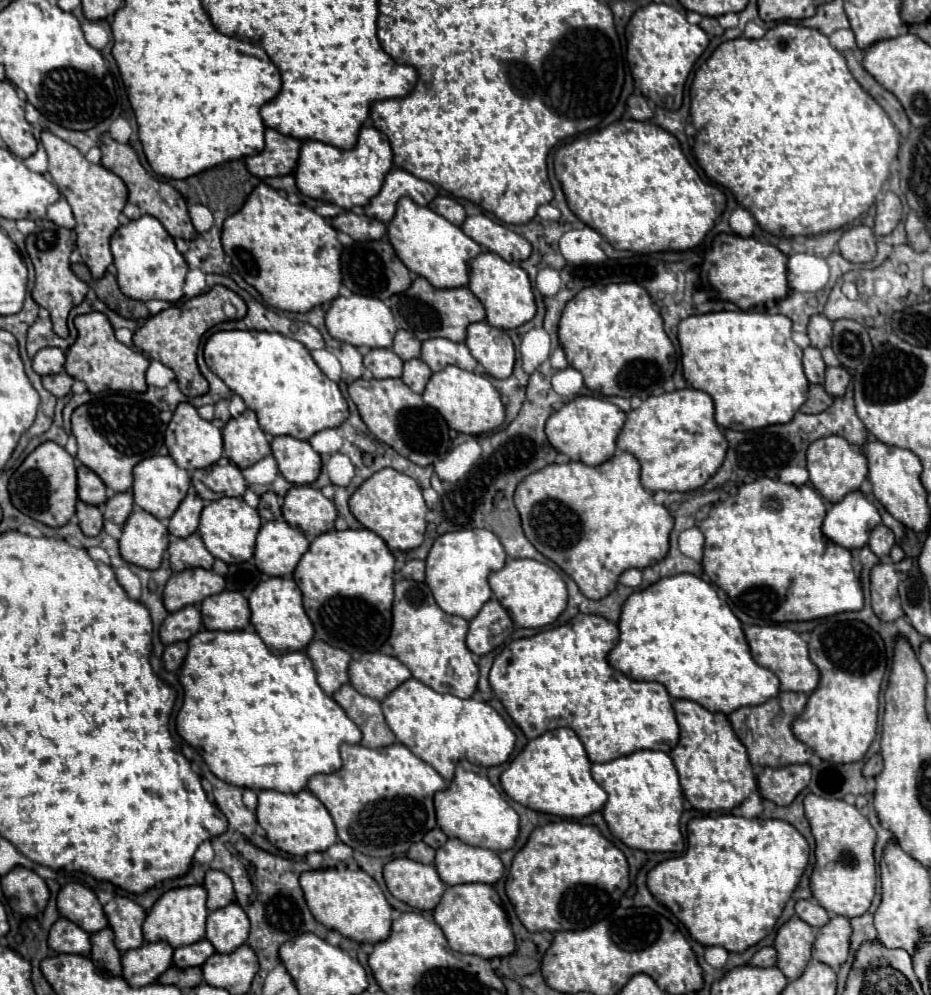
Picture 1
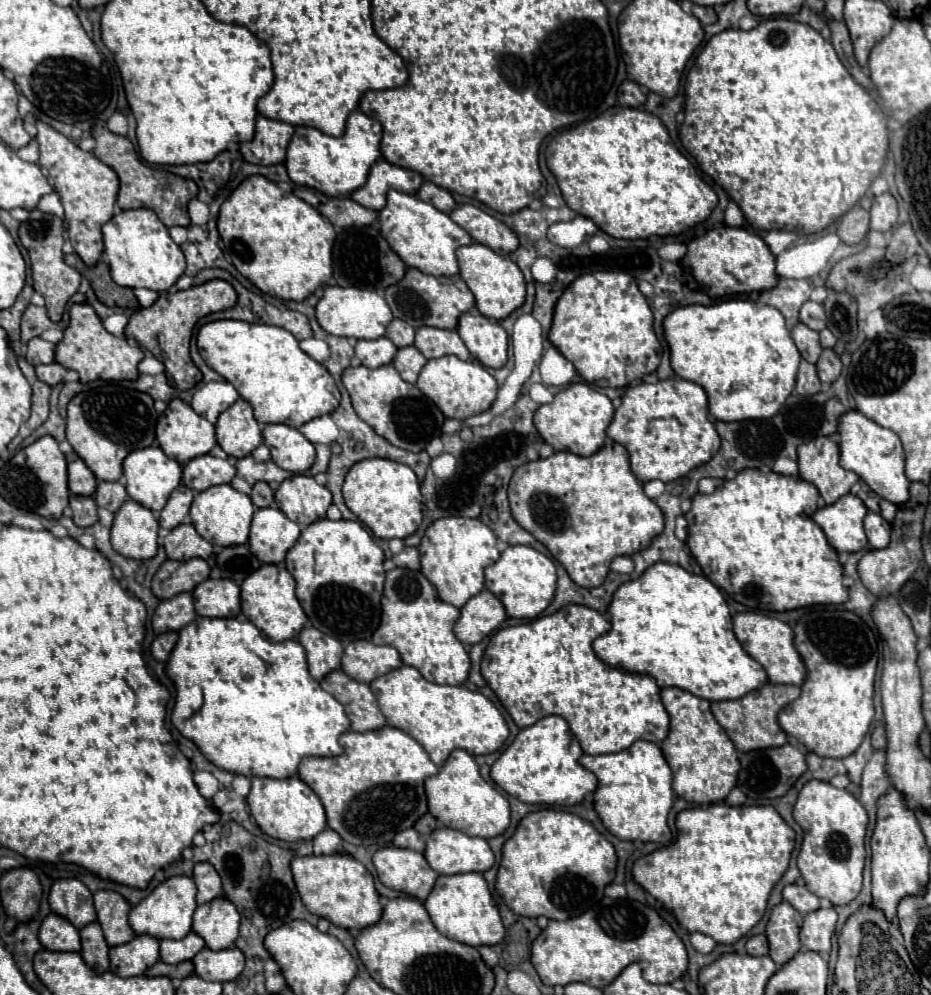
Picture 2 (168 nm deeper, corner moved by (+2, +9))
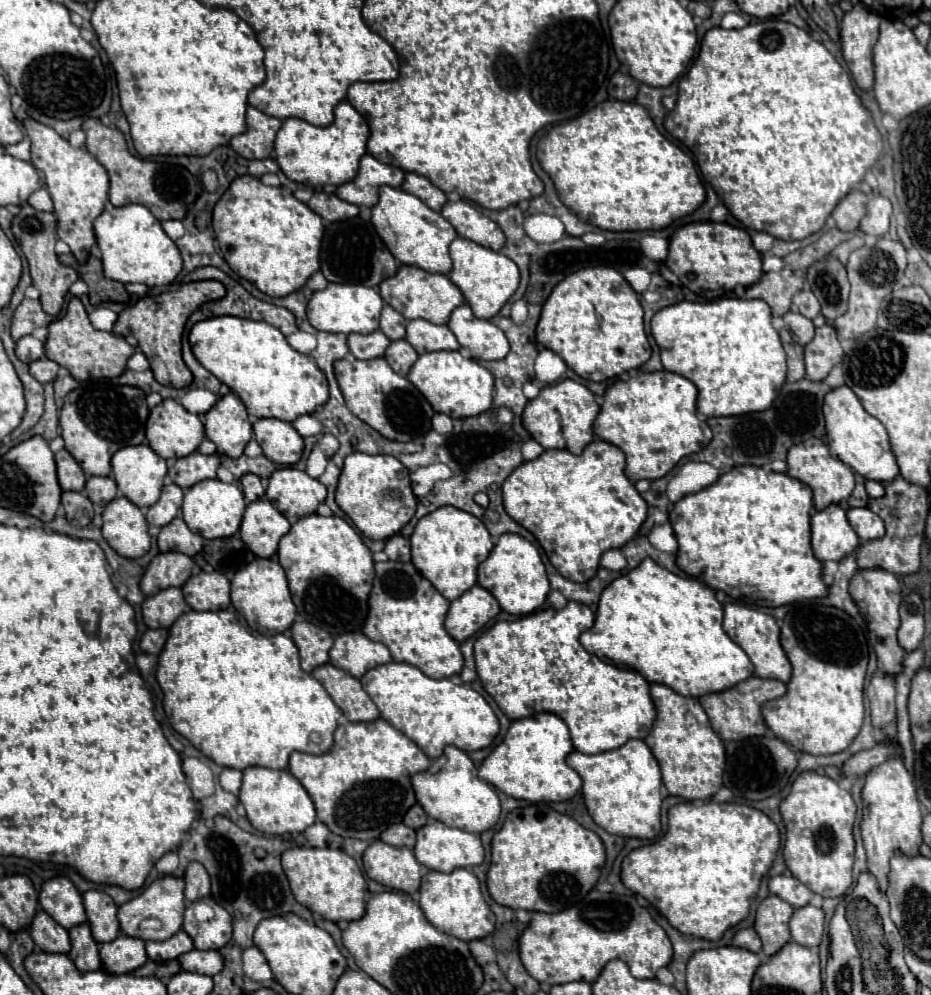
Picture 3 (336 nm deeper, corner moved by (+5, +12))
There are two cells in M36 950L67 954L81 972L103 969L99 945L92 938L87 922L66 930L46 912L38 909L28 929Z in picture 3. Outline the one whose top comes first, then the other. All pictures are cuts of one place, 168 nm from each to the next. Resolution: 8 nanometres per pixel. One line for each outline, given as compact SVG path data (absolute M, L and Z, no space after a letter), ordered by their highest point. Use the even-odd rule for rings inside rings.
M38 909L28 929L36 950L67 954L71 950L69 932L58 925L46 912Z
M87 922L74 926L68 930L71 950L68 952L70 960L81 972L91 972L103 969L100 961L99 945L92 938L90 926Z

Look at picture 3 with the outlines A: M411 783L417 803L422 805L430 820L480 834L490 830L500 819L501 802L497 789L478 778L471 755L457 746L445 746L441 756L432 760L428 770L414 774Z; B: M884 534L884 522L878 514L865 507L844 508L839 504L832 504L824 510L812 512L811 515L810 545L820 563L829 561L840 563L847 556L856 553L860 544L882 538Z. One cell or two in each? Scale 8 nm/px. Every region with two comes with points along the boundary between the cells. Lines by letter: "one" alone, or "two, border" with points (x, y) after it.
A: one
B: two, border (846, 508), (845, 518), (860, 543)

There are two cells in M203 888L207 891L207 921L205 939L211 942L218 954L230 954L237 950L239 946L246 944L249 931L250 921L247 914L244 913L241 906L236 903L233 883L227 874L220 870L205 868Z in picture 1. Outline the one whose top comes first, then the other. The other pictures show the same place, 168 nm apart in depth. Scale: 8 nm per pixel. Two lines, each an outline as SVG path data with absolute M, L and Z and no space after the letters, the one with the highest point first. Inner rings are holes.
M205 868L202 885L207 891L207 911L219 910L236 901L231 878L220 870Z
M236 901L208 911L205 939L211 942L218 954L230 954L246 944L250 931L250 921Z

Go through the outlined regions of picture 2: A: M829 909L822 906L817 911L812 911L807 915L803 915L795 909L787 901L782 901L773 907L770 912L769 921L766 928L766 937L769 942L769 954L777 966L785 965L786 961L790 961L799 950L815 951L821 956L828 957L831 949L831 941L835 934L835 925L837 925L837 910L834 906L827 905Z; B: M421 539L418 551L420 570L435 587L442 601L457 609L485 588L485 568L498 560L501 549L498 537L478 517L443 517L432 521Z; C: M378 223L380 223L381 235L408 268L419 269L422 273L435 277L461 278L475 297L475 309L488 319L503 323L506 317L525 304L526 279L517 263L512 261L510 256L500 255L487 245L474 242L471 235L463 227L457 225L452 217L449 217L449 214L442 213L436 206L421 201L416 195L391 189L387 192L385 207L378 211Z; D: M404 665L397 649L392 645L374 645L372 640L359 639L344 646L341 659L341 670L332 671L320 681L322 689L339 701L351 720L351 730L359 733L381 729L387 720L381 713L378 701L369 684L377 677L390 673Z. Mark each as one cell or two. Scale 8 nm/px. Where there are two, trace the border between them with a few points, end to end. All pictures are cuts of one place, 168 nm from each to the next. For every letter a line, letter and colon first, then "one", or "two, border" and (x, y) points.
A: two, border (804, 916), (799, 932), (799, 940), (803, 948)
B: one
C: two, border (474, 242), (464, 244), (455, 252), (459, 269), (458, 276)
D: two, border (341, 670), (348, 676), (368, 684)

